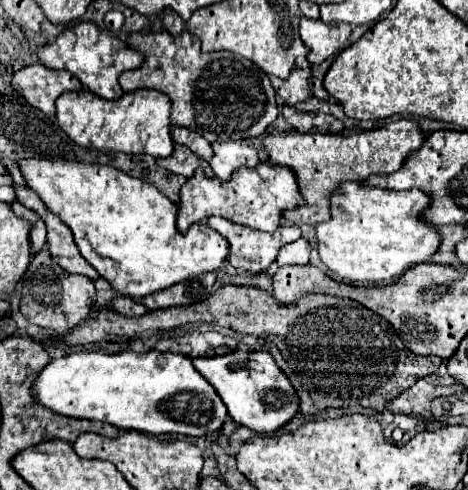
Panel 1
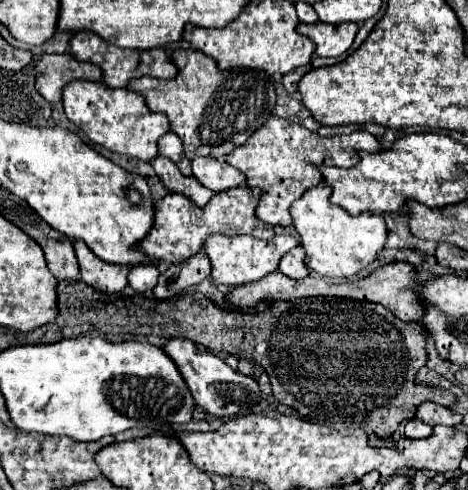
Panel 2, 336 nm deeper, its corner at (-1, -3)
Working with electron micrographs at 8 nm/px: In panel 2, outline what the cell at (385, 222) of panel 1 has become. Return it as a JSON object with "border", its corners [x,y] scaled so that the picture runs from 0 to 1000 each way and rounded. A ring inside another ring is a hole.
{"border":[[[699,373],[656,386],[622,418],[626,463],[639,476],[643,504],[652,508],[652,541],[707,573],[741,573],[806,529],[827,488],[827,463],[823,447],[806,435],[776,431],[767,439],[746,439],[737,427],[712,418],[703,398],[707,382]]]}

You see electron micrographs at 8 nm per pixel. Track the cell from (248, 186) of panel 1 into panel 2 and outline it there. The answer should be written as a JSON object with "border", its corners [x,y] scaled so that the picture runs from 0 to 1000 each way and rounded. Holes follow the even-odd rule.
{"border":[[[502,382],[489,390],[459,394],[438,422],[408,418],[400,402],[378,394],[357,394],[344,410],[331,410],[331,439],[323,471],[297,492],[288,508],[318,520],[327,533],[387,537],[434,508],[434,496],[455,476],[476,480],[541,480],[549,488],[579,488],[583,459],[571,459],[545,443],[545,418],[558,390],[536,382]]]}

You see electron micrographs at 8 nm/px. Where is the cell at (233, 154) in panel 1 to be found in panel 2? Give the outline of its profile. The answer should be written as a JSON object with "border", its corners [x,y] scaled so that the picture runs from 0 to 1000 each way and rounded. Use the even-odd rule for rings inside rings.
{"border":[[[425,320],[408,329],[408,341],[412,341],[412,361],[421,361],[421,369],[442,386],[451,386],[455,394],[528,378],[519,353],[511,353],[485,329],[468,329],[468,324],[442,329],[442,320]]]}

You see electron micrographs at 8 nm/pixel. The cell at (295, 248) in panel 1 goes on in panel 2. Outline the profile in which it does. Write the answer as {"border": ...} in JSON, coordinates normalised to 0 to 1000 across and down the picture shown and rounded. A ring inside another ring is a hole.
{"border":[[[630,504],[618,516],[605,520],[596,553],[622,569],[647,569],[660,561],[660,549],[652,541],[652,524],[647,524],[647,504]]]}

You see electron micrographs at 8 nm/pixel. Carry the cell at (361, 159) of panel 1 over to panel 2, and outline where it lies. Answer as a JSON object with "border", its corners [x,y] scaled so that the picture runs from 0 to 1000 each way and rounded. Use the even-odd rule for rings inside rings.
{"border":[[[583,235],[571,255],[553,259],[519,296],[506,296],[481,324],[489,337],[524,353],[532,382],[558,386],[558,402],[545,427],[549,447],[558,447],[562,455],[613,463],[622,459],[622,414],[639,406],[647,390],[690,369],[682,341],[750,341],[759,337],[759,329],[767,329],[771,312],[797,312],[810,304],[810,288],[784,267],[759,267],[729,280],[686,280],[682,271],[652,263],[647,255],[618,251],[613,243]]]}

